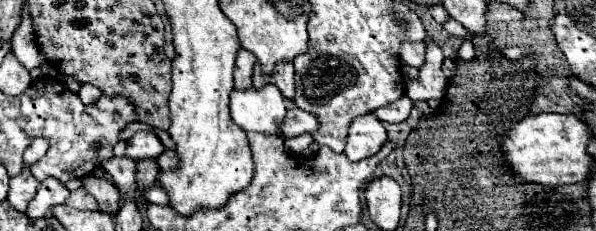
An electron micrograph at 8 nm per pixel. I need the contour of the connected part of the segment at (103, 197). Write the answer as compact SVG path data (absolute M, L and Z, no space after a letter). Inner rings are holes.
M85 176L83 178L83 184L85 184L85 190L89 190L95 200L99 202L99 208L101 212L107 212L107 214L117 214L119 212L119 206L121 206L121 192L117 186L113 186L109 180L99 180L95 176Z

